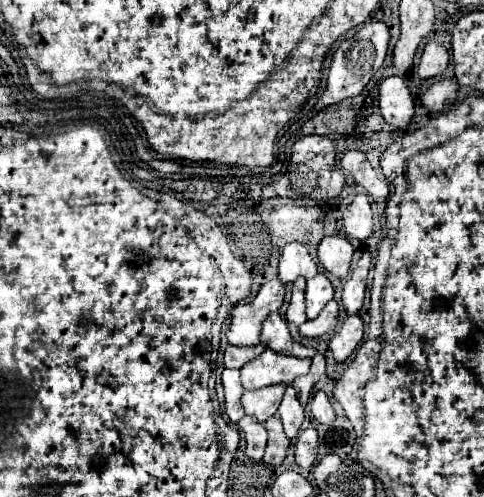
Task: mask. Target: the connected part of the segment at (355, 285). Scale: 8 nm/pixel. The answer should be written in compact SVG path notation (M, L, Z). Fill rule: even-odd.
M363 254L355 266L355 270L351 272L349 280L345 282L343 288L343 304L347 308L347 314L357 314L359 308L363 306L363 298L365 298L365 288L367 288L367 272L369 272L369 264L371 264L371 254Z

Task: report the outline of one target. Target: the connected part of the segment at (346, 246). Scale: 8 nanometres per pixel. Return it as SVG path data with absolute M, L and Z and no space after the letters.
M343 234L325 236L319 244L317 256L319 256L319 260L327 272L331 272L337 278L345 278L349 274L353 246Z

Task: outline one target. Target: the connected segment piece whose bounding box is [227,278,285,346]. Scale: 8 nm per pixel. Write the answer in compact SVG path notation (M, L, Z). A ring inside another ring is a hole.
M269 280L261 286L259 294L251 302L237 304L231 312L231 326L227 340L233 346L255 346L259 344L261 322L273 310L279 310L285 302L285 286L281 280Z

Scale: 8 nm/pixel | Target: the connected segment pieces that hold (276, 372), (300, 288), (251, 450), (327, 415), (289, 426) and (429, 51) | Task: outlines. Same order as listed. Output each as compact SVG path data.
M265 350L241 368L241 382L245 390L255 390L279 382L293 382L297 376L307 374L311 368L309 358L283 356L273 350Z
M297 278L291 284L291 302L287 308L287 320L293 322L295 326L301 326L307 316L305 316L305 278Z
M245 416L245 418L241 418L241 422L237 422L237 428L245 436L245 454L251 460L259 462L263 458L263 452L267 446L267 432L265 432L263 424L257 422L253 416Z
M319 390L319 392L313 396L311 414L313 414L313 418L315 418L319 424L327 424L327 426L329 426L329 424L335 420L335 410L333 410L333 406L331 406L331 402L329 402L329 398L327 398L325 392Z
M289 386L289 388L285 390L283 402L281 402L281 406L279 406L279 416L281 416L281 420L283 420L285 434L287 434L291 440L297 438L305 416L303 416L303 406L299 404L299 400L297 400L297 396L295 396L293 386Z
M431 40L431 42L425 46L425 52L423 52L423 56L421 56L417 74L419 74L419 78L423 78L423 80L435 78L435 76L439 76L439 74L447 68L447 62L449 62L447 50L445 50L439 42Z

